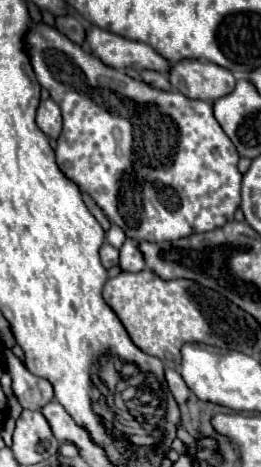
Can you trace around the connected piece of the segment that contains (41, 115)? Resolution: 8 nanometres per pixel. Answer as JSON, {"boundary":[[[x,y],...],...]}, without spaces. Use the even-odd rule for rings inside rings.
{"boundary":[[[52,98],[40,102],[40,106],[36,110],[36,124],[48,138],[58,138],[60,126],[62,126],[62,116],[60,116],[58,104]]]}

